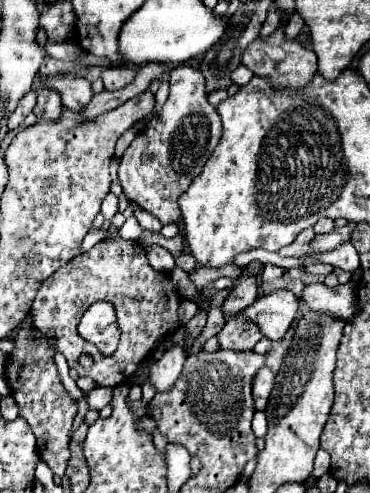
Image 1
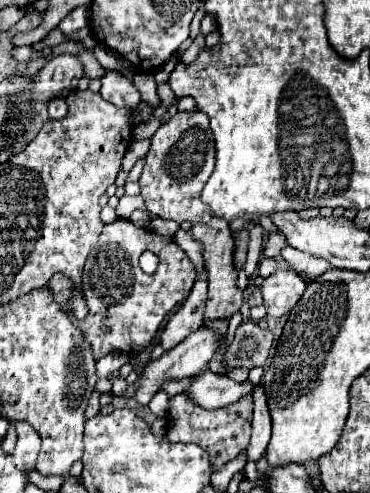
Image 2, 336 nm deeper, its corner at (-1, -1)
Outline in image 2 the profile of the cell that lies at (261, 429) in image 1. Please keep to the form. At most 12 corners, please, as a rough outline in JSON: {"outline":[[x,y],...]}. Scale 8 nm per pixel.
{"outline":[[254,389],[252,437],[246,461],[258,461],[270,441],[264,389]]}

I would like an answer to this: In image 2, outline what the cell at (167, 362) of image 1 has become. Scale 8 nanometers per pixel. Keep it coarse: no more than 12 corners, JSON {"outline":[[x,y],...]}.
{"outline":[[206,273],[160,335],[174,349],[204,321]]}

